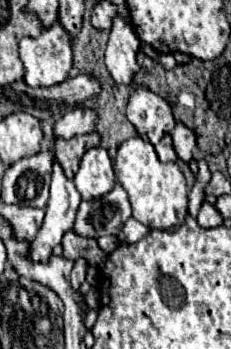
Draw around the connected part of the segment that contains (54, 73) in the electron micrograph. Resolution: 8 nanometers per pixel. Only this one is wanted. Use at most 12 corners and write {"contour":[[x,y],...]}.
{"contour":[[59,22],[23,38],[19,54],[31,88],[61,84],[73,64]]}

